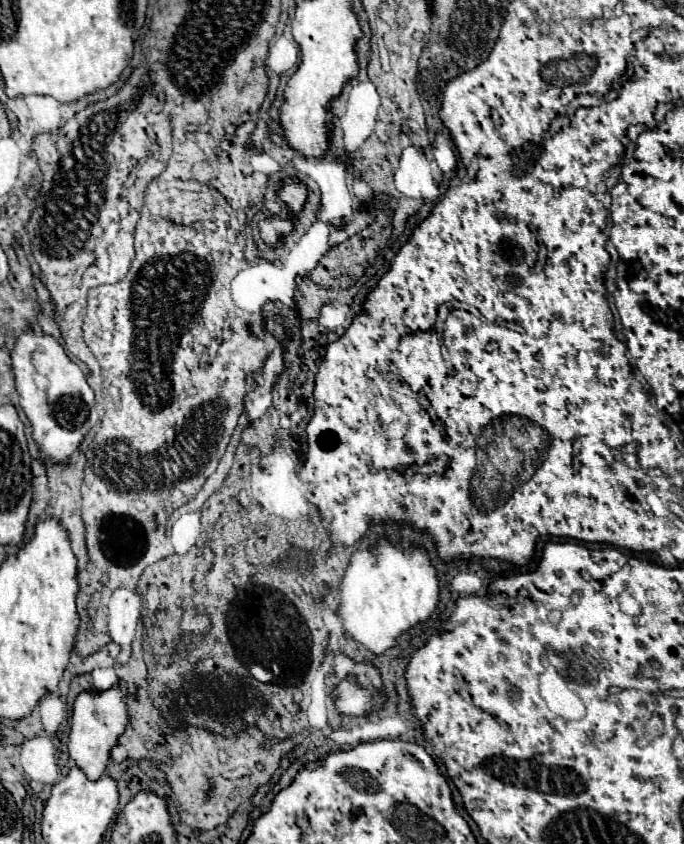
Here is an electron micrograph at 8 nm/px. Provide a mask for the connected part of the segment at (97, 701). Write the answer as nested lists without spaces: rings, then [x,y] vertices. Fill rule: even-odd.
[[[113,686],[103,694],[83,692],[77,696],[71,714],[71,732],[69,732],[69,756],[73,764],[83,770],[89,780],[97,780],[103,776],[109,764],[111,748],[117,744],[119,736],[125,732],[127,726],[127,704],[125,692],[121,686]]]

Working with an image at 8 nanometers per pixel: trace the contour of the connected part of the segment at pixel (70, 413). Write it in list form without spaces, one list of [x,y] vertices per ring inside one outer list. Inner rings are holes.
[[[31,328],[17,336],[11,360],[15,386],[21,396],[19,404],[33,426],[33,438],[43,460],[55,464],[59,458],[71,458],[89,430],[87,422],[91,406],[95,404],[93,390],[89,388],[83,370],[67,356],[65,348],[51,334],[35,332]]]

